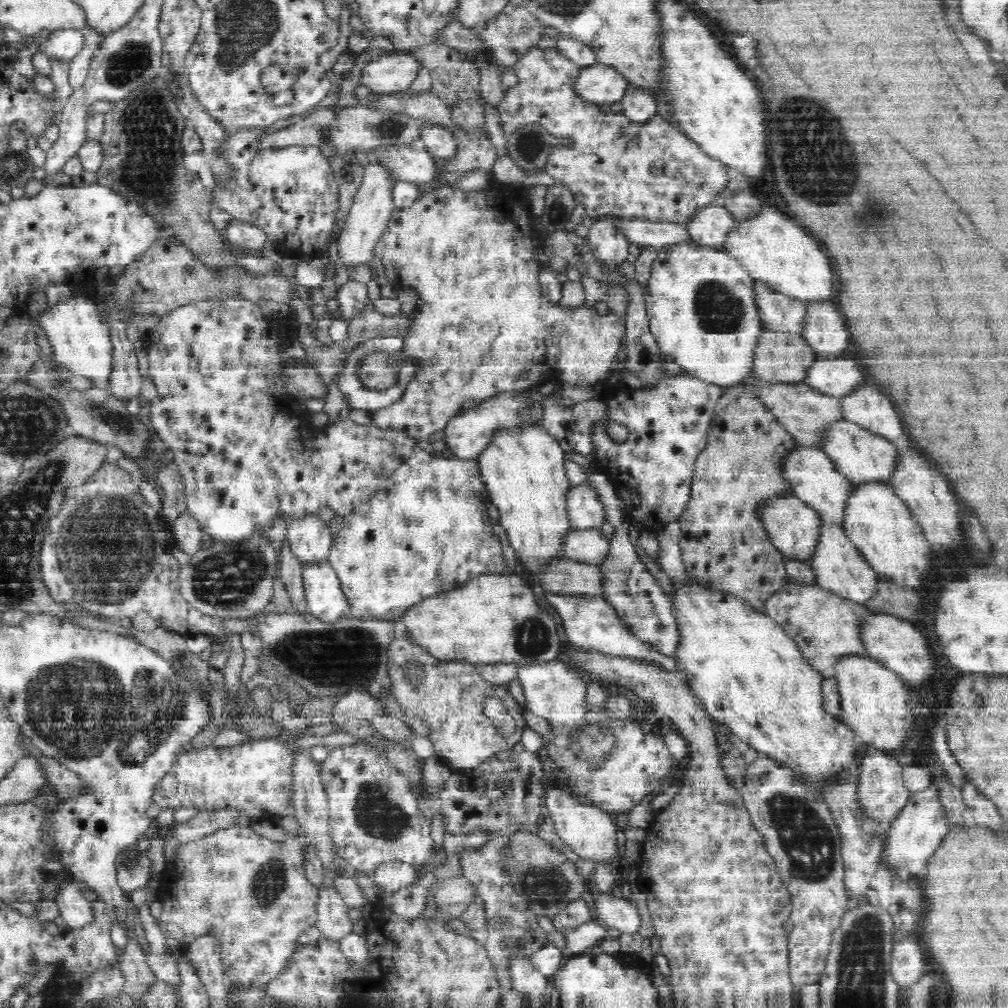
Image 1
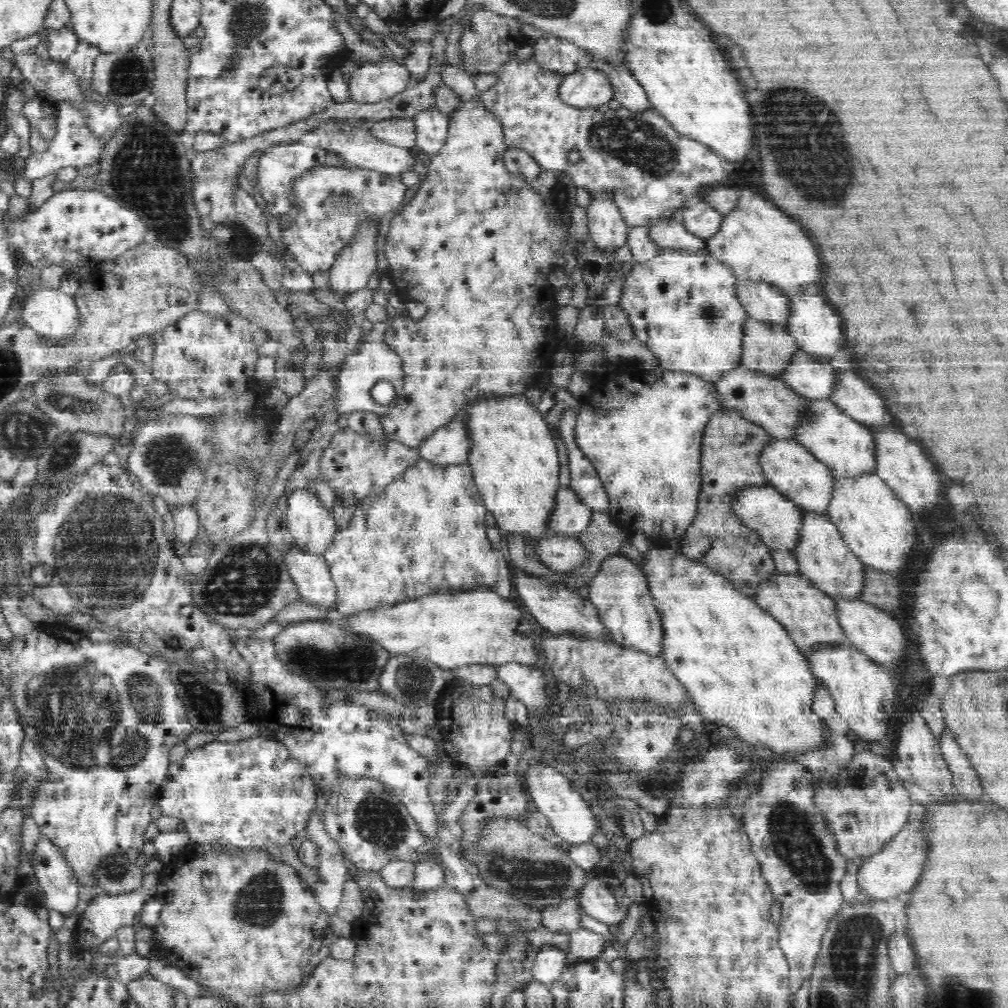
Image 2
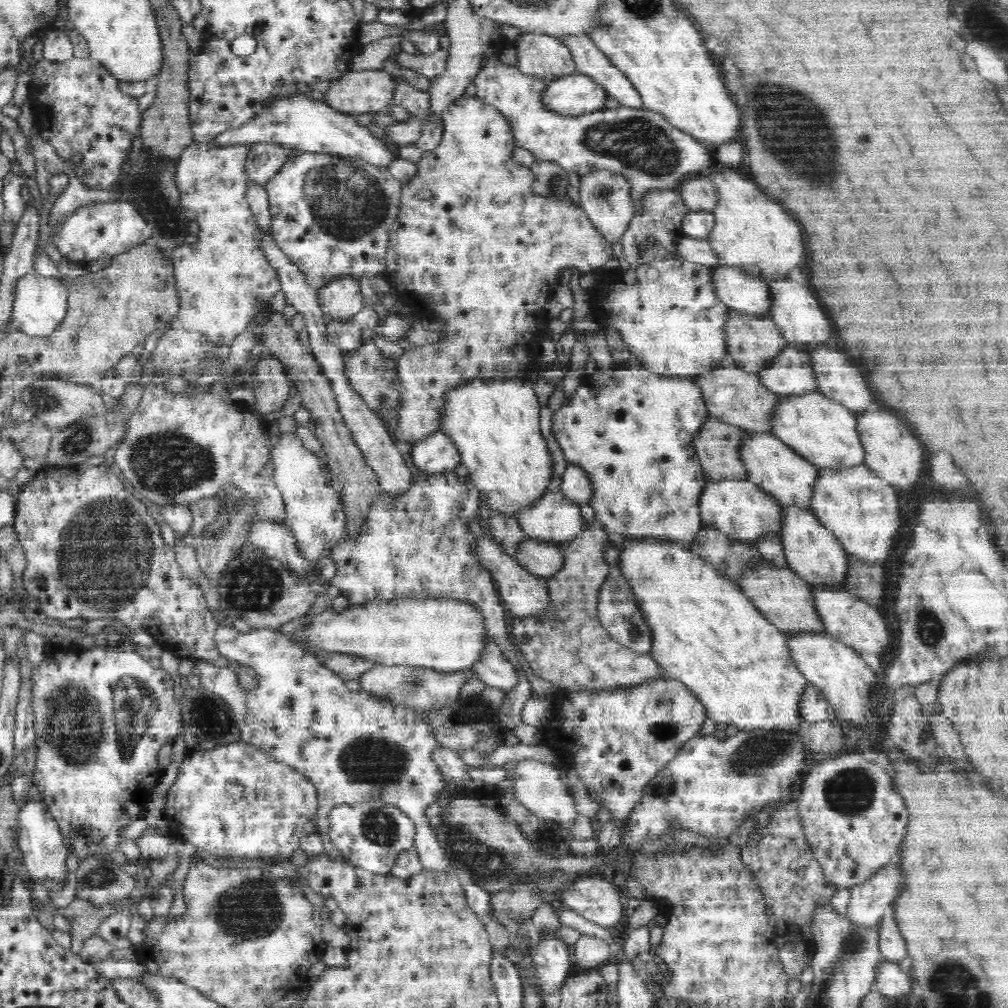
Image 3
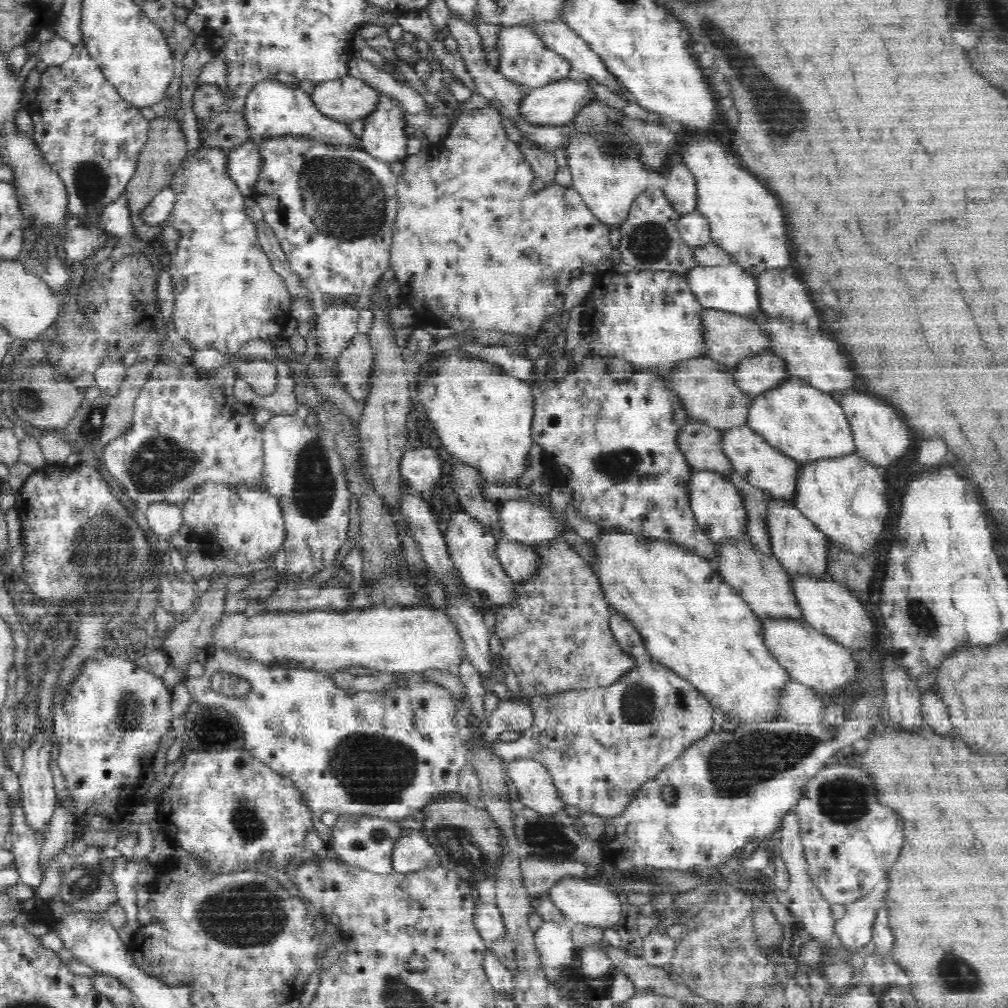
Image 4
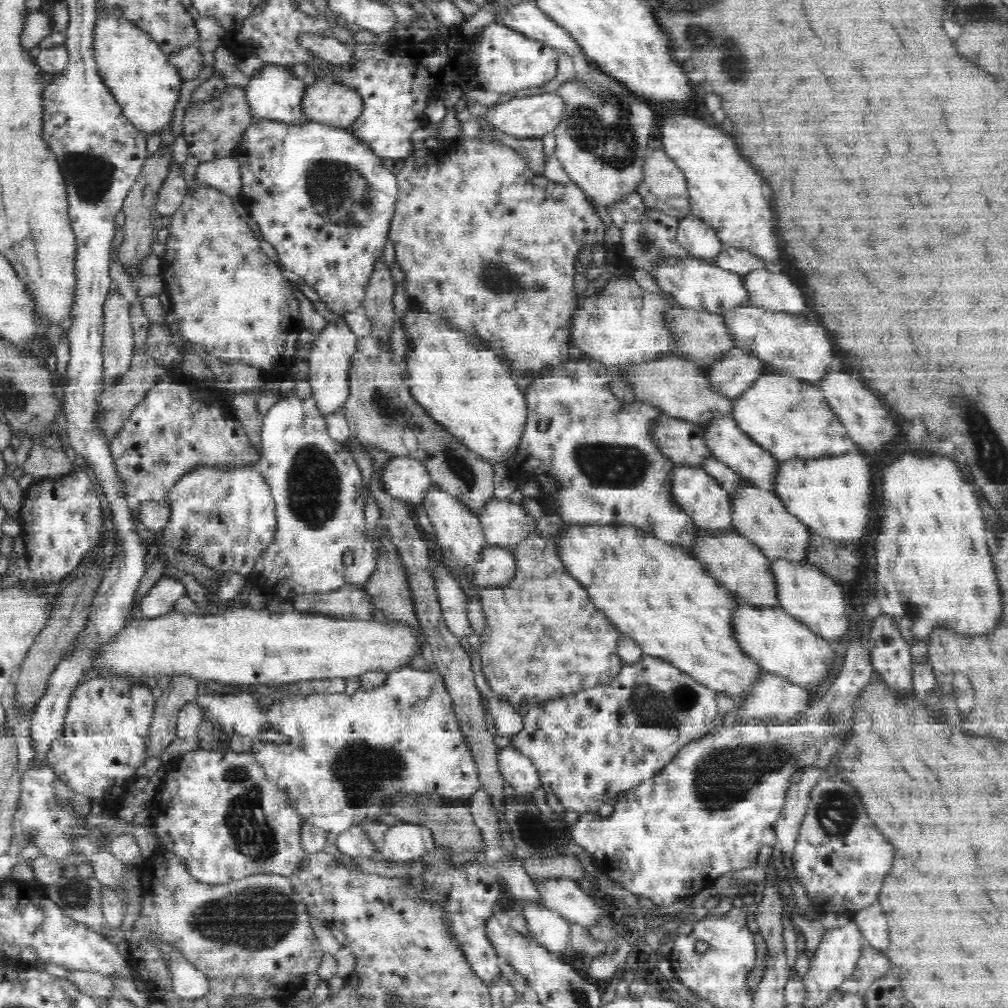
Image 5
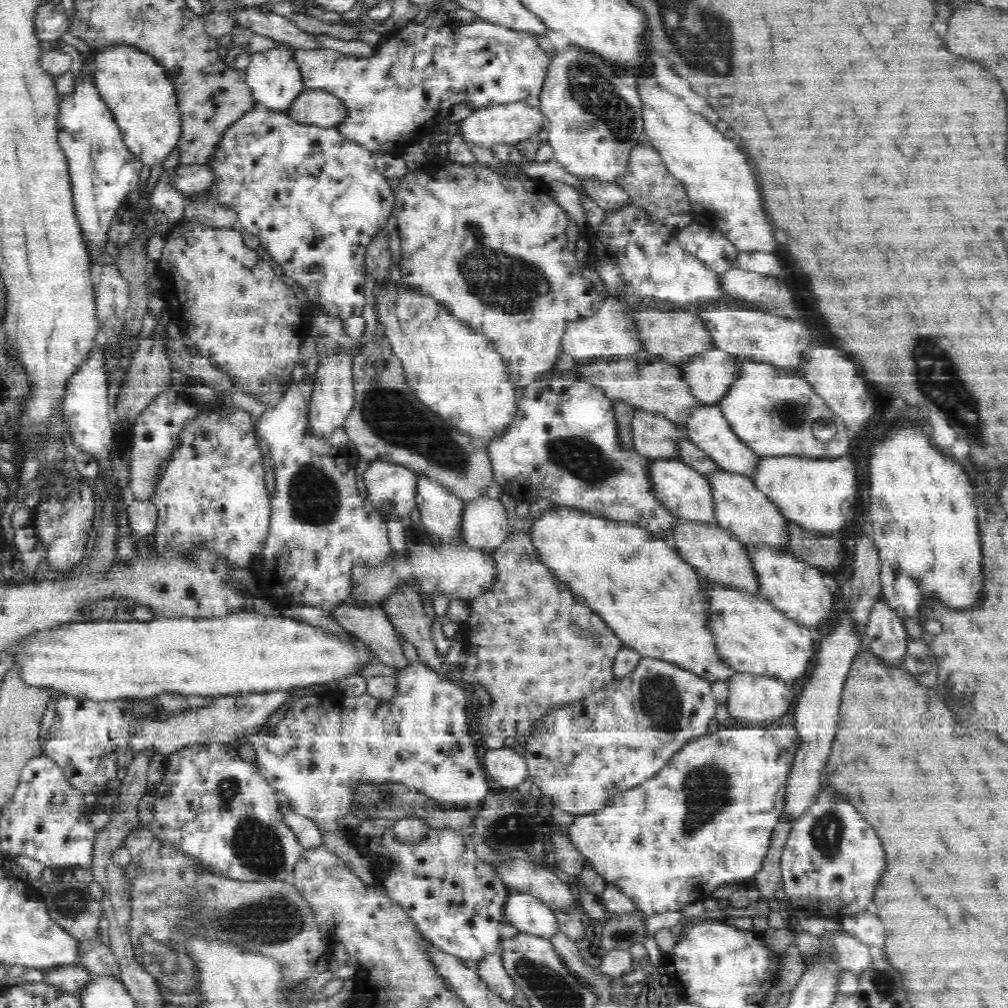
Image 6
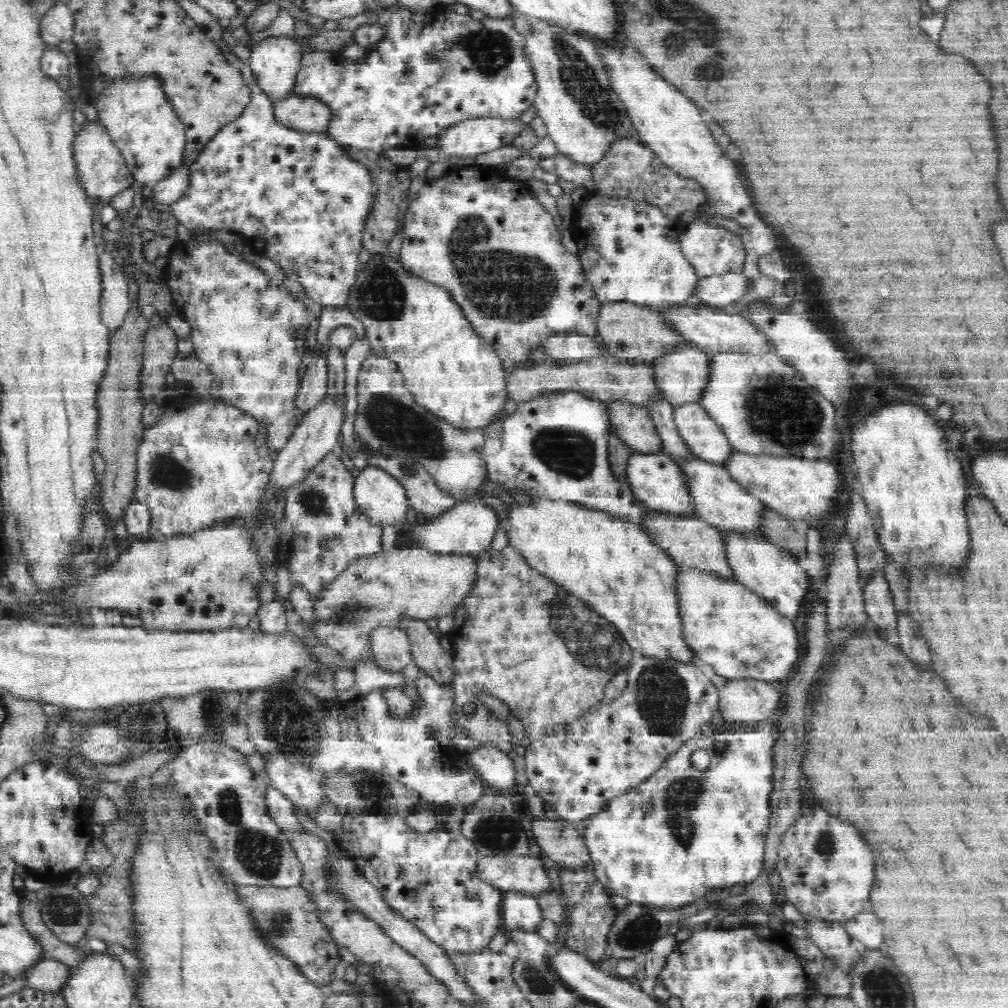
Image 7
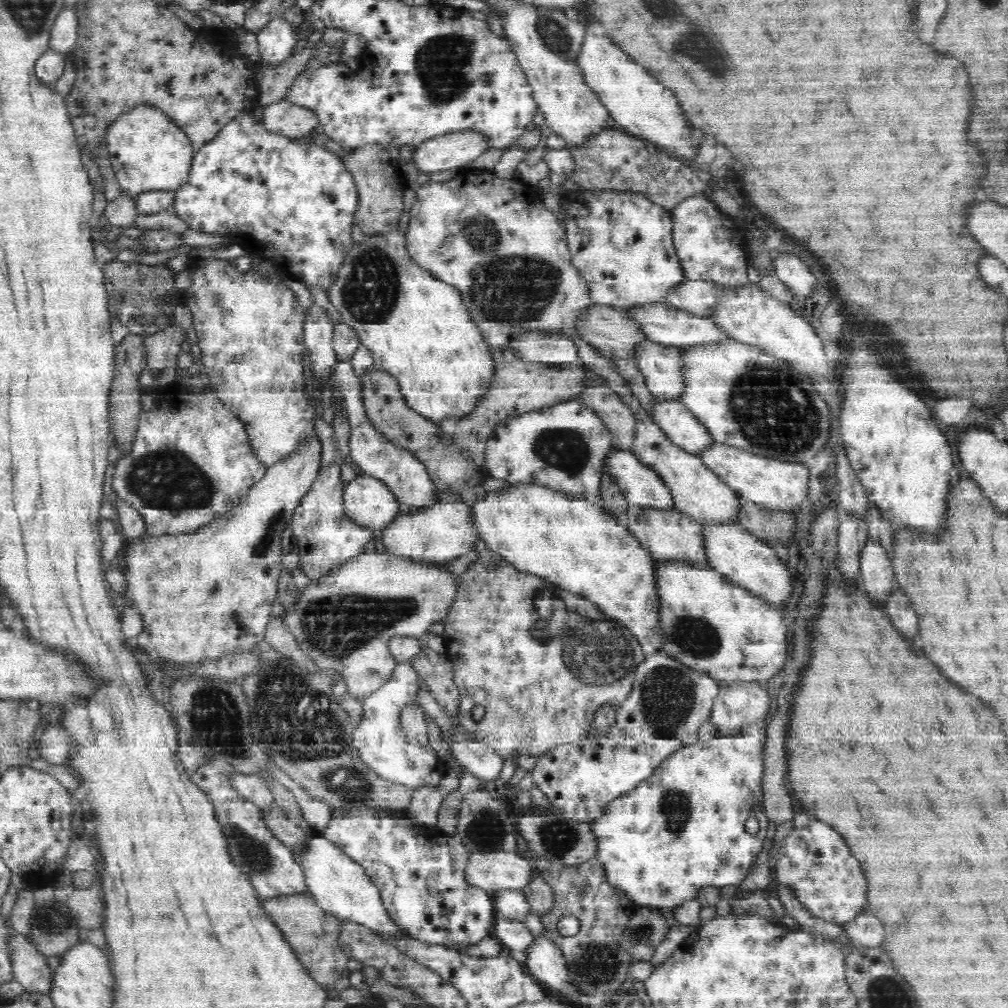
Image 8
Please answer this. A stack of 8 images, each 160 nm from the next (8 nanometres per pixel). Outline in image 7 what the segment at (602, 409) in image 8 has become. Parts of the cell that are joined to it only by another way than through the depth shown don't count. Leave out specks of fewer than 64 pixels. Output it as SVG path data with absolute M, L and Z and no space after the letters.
M622 402L610 403L608 406L610 408L611 425L616 427L616 433L626 444L630 445L630 448L642 455L664 453L664 446L658 433L658 427L652 420L652 415L650 415L648 408Z

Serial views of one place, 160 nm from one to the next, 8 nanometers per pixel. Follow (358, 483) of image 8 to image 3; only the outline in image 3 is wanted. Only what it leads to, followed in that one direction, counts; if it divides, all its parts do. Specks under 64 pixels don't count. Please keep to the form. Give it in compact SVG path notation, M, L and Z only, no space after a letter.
M444 430L413 444L412 459L419 471L440 473L454 470L461 465L460 449L452 437Z

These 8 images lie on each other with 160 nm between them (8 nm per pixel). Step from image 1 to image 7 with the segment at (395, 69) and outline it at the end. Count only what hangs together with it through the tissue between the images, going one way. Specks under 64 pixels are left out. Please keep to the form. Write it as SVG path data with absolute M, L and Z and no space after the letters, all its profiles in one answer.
M292 94L273 105L277 121L288 128L325 132L333 119L333 108L317 96Z

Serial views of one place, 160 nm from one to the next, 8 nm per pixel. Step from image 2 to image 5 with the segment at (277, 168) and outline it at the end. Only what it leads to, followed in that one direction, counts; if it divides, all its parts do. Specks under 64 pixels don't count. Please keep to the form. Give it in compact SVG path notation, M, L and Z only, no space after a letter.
M237 154L200 163L196 173L199 182L221 188L226 195L241 198L243 189L242 166Z

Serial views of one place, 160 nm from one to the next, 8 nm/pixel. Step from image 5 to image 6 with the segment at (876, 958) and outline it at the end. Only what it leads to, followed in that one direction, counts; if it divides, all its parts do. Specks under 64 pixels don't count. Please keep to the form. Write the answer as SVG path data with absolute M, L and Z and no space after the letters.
M845 931L827 936L823 941L826 945L830 943L834 945L835 956L845 970L852 974L860 976L876 963L876 959L870 954L870 948Z

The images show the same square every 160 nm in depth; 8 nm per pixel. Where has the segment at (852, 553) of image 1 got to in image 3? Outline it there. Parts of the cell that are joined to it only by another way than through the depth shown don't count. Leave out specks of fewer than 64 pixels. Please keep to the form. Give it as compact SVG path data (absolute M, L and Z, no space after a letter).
M787 507L785 519L786 528L782 532L781 541L788 567L814 587L844 591L849 571L849 555L834 533L810 509Z

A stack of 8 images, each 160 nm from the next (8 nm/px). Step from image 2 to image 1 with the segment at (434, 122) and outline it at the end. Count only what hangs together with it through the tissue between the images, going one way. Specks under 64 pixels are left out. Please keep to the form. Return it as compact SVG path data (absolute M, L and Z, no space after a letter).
M430 125L423 130L420 145L423 145L432 156L446 160L446 164L459 155L456 136L438 125Z

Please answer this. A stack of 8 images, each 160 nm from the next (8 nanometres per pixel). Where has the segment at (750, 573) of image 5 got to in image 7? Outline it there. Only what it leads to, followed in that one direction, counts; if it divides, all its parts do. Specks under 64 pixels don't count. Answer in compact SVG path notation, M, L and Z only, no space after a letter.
M654 512L651 519L647 525L641 527L647 530L658 546L668 548L670 556L683 570L699 569L721 579L736 581L734 569L728 560L727 538L716 526L697 516L675 516Z

